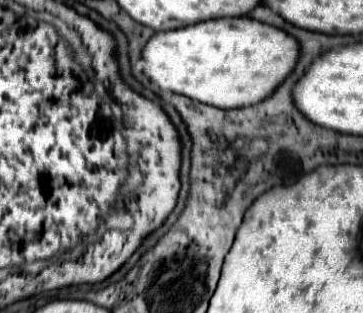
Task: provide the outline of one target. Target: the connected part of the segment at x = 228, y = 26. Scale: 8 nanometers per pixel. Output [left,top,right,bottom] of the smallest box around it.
[142,16,300,108]

